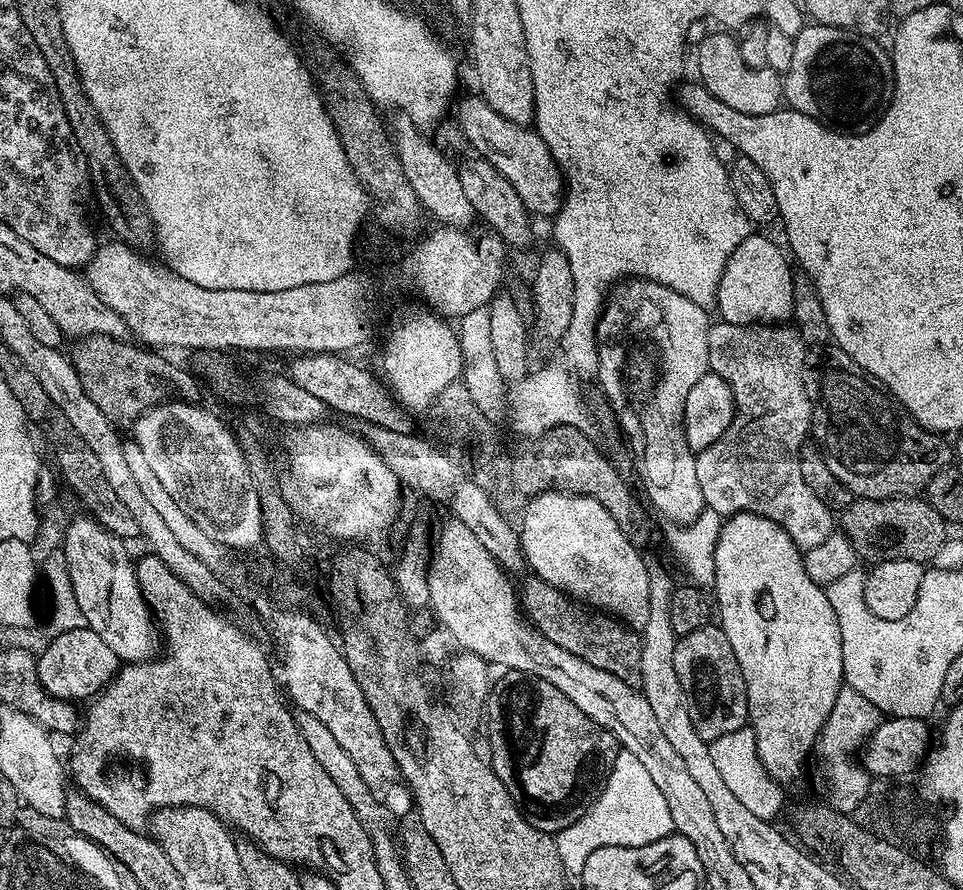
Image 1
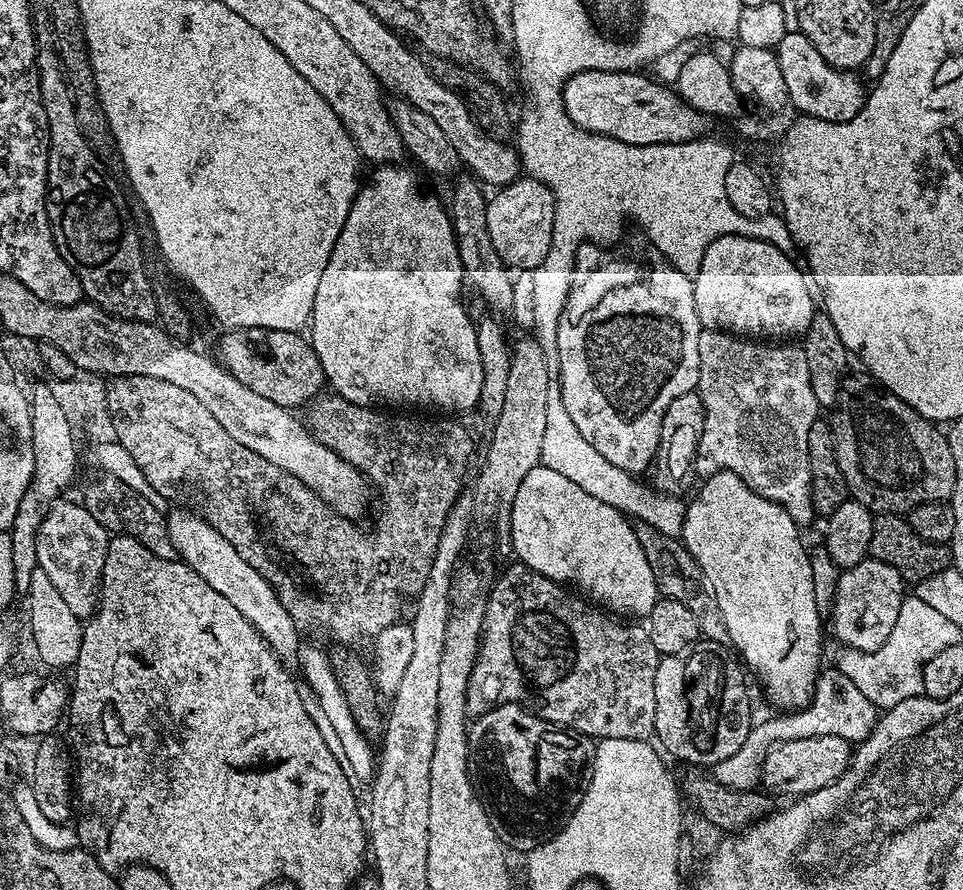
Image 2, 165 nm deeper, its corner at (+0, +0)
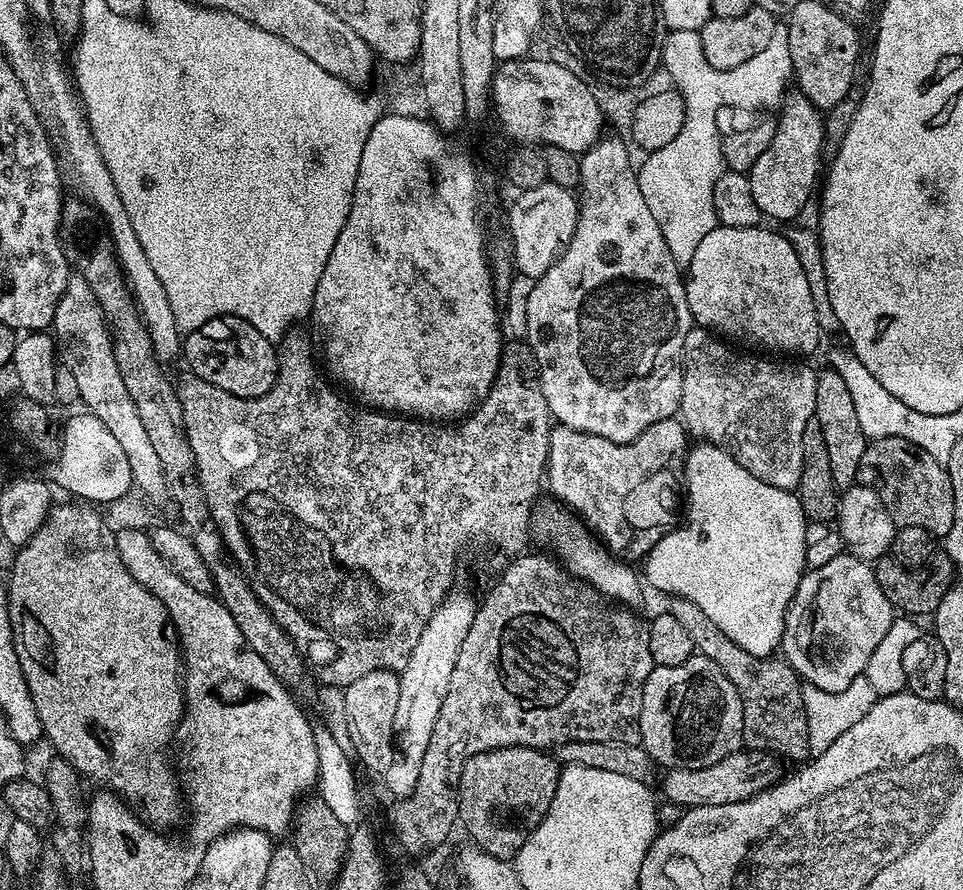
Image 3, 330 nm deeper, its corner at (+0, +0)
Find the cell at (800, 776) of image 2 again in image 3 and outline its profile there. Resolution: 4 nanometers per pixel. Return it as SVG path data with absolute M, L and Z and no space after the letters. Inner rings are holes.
M741 750L714 762L705 768L670 768L663 774L663 799L680 804L685 810L698 806L726 806L730 802L740 802L768 788L775 787L785 775L785 765L770 752Z

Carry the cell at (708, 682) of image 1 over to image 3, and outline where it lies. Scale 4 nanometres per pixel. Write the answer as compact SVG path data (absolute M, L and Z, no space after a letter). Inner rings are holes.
M693 654L682 666L653 667L642 690L640 744L657 765L705 768L741 751L744 711L734 682L710 658Z

